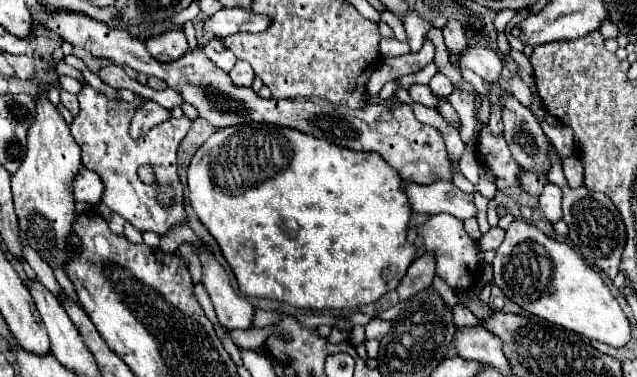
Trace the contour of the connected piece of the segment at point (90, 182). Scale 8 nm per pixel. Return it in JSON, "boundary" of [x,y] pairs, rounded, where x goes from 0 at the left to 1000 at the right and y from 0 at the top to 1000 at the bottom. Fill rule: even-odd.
{"boundary":[[[129,443],[126,464],[119,464],[119,475],[116,475],[116,523],[119,523],[119,533],[151,544],[151,538],[157,538],[160,517],[163,517],[160,475],[148,454]]]}

